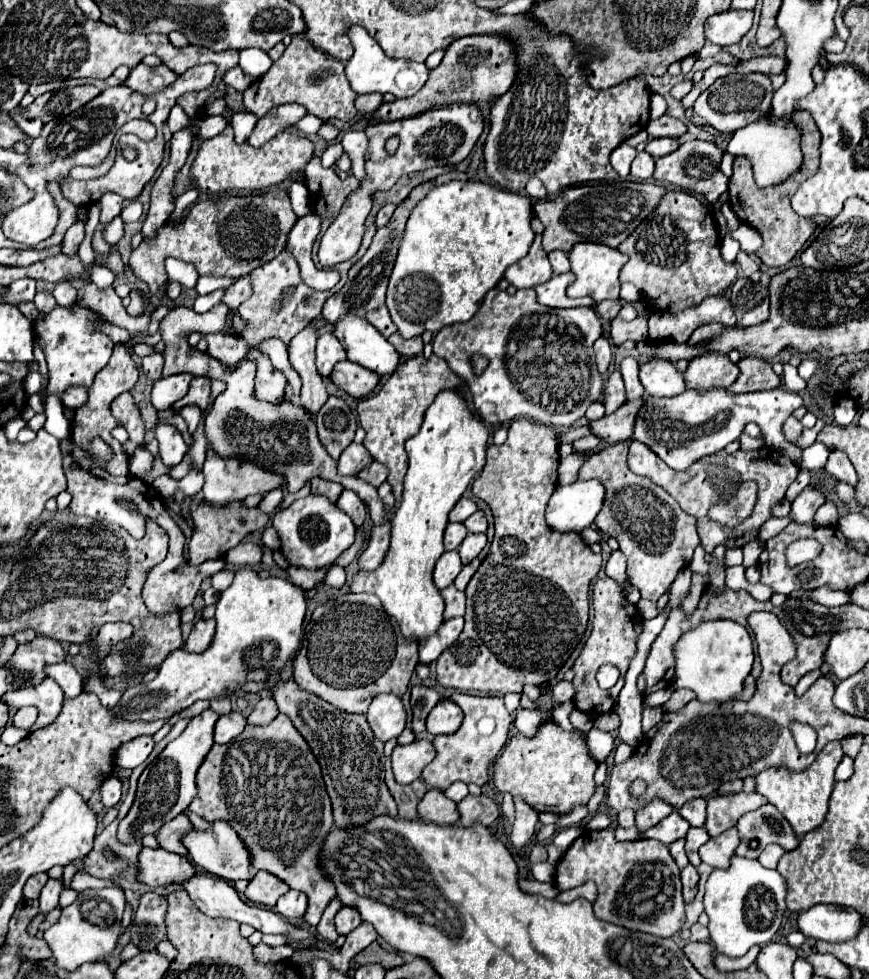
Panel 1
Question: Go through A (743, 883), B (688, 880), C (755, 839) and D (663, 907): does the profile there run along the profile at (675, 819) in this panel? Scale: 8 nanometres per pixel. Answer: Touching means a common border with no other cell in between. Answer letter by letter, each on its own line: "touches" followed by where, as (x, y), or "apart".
A: apart
B: apart
C: apart
D: touches (656, 839)

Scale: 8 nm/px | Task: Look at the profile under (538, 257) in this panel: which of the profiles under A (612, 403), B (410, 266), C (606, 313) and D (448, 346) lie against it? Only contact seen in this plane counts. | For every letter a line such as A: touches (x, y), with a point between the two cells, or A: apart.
A: apart
B: touches (522, 258)
C: apart
D: touches (525, 288)

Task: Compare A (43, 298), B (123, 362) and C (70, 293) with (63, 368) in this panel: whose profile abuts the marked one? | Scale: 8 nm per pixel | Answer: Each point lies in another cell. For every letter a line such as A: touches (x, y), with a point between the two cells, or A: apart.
A: touches (47, 313)
B: touches (102, 367)
C: touches (66, 306)

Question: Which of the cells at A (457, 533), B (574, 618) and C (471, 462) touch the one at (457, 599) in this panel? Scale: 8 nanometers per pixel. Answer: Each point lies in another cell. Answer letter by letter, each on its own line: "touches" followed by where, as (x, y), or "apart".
A: apart
B: touches (465, 603)
C: touches (444, 604)

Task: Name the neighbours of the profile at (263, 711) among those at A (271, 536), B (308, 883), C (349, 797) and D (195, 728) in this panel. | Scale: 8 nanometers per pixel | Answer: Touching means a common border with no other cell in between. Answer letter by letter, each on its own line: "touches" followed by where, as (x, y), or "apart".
A: apart
B: touches (264, 724)
C: touches (275, 702)
D: apart

